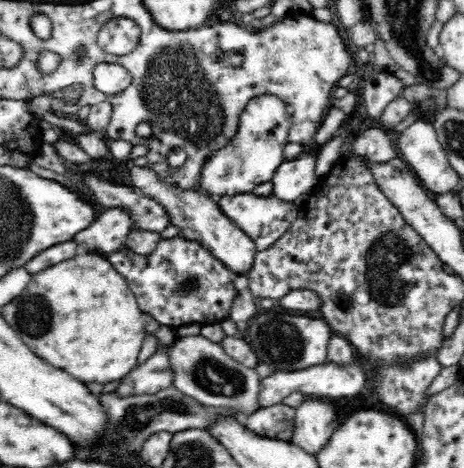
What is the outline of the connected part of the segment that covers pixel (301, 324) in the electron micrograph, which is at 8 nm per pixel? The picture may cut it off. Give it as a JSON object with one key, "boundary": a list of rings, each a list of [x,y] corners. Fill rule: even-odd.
{"boundary":[[[261,311],[249,321],[247,329],[240,335],[257,354],[258,363],[268,365],[273,372],[290,372],[327,363],[331,330],[323,319],[305,317],[301,313]]]}

